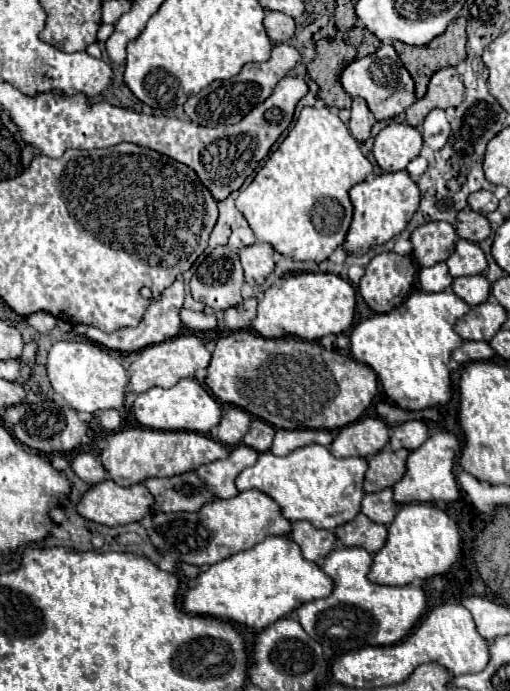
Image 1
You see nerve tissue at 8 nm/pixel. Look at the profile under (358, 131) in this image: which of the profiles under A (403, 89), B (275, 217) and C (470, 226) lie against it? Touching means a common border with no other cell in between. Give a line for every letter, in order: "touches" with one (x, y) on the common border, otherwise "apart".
A: touches (366, 105)
B: touches (352, 134)
C: apart

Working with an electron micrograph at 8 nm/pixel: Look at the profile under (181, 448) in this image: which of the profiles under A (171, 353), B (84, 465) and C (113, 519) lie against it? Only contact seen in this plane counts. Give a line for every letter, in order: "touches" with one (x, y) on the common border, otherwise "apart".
A: apart
B: touches (103, 466)
C: touches (123, 485)

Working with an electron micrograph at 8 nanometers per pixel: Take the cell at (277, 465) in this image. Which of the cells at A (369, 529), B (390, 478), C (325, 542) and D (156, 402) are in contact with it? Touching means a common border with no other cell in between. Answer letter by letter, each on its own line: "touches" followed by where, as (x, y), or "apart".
A: touches (347, 521)
B: touches (364, 476)
C: touches (314, 525)
D: apart

